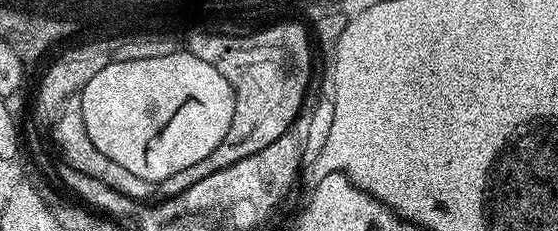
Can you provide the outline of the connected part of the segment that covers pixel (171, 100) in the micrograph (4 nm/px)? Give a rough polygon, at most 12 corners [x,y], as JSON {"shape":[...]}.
{"shape":[[192,52],[114,62],[85,86],[89,142],[155,186],[233,122]]}

